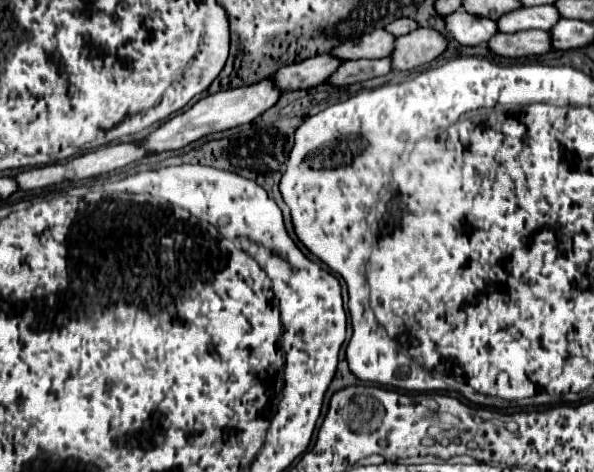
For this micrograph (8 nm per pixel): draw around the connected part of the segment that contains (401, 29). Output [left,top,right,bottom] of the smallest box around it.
[385,19,419,37]

